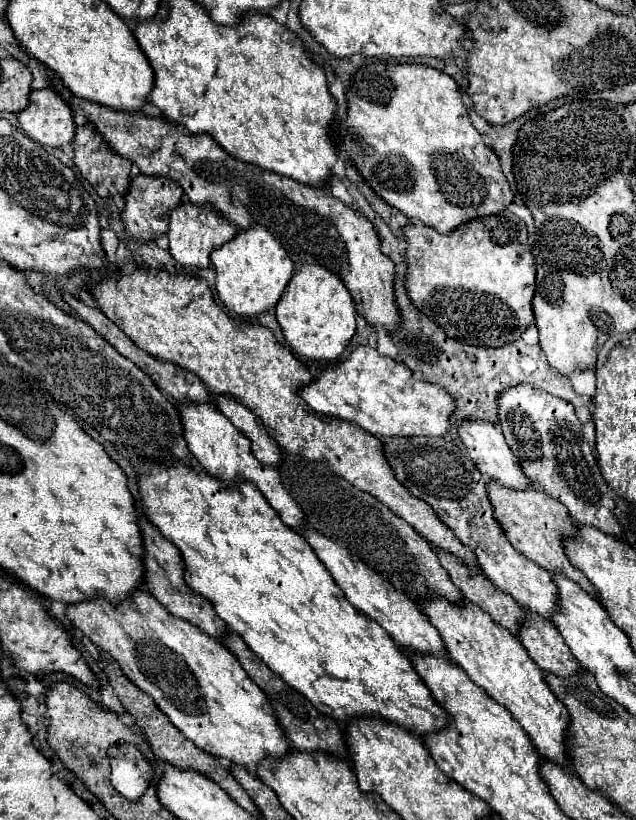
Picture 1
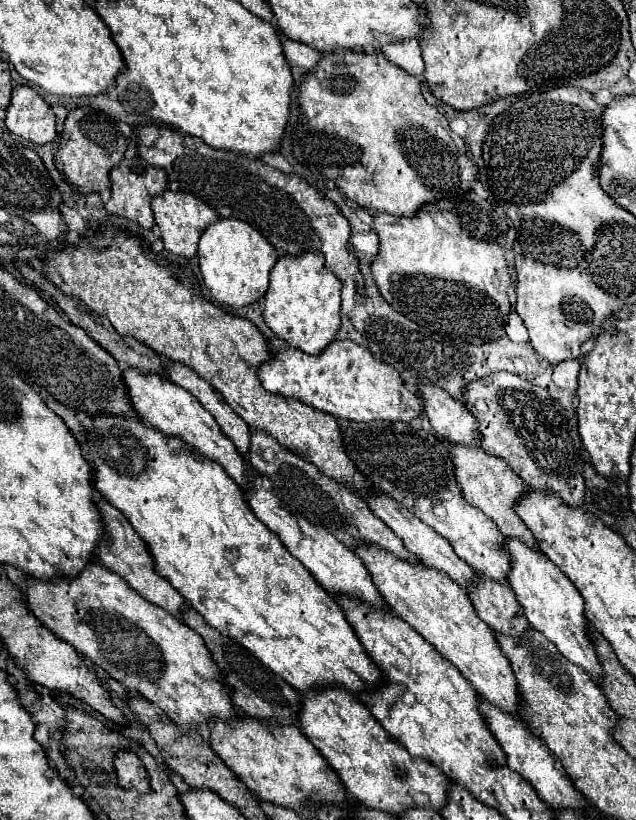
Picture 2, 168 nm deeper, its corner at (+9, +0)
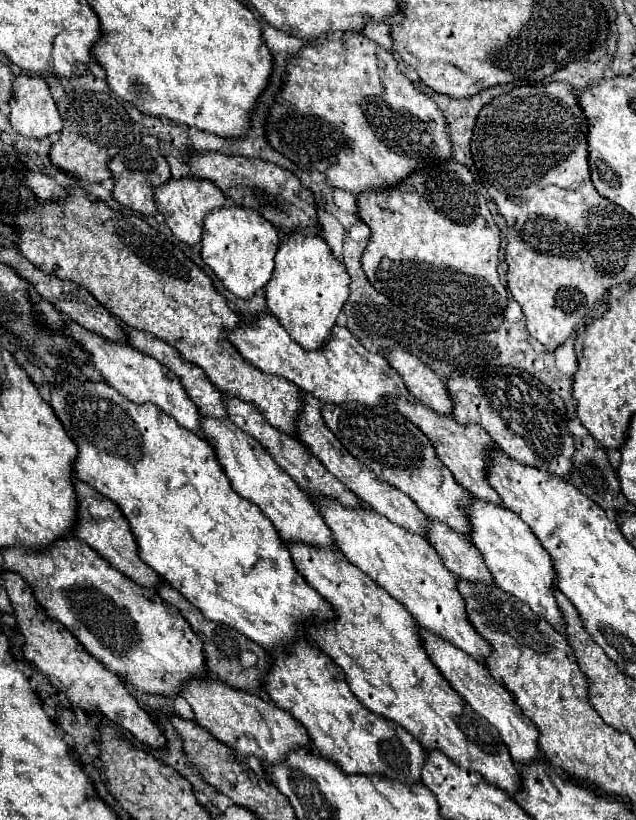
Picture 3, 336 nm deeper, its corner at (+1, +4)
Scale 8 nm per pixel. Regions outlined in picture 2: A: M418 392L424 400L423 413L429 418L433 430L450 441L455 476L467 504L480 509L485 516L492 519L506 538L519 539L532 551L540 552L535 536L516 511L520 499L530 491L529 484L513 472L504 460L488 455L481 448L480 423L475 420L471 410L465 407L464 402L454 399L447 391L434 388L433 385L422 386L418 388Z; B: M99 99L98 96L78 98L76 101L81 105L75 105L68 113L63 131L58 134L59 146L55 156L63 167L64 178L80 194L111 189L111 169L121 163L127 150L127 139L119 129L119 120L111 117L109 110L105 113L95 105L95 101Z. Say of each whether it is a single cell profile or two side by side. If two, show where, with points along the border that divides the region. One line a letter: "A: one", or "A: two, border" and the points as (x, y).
A: two, border (451, 445), (456, 443), (480, 448)
B: one

